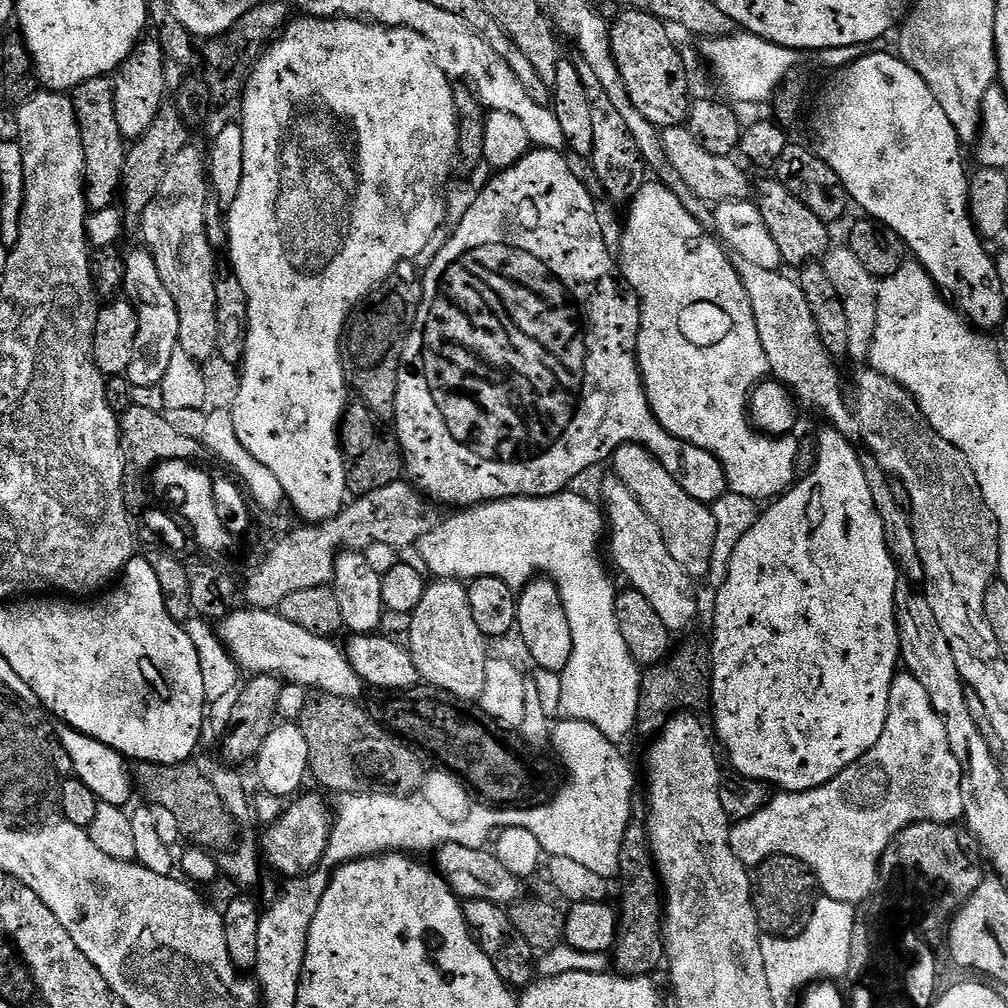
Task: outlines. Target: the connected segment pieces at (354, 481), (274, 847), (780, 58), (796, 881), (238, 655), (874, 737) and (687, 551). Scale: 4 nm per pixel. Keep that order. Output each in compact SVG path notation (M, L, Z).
M352 402L345 407L344 416L340 419L338 443L349 493L365 496L374 490L382 490L382 486L390 486L405 475L404 452L395 431L362 403Z
M304 796L293 799L292 804L281 811L278 819L272 821L263 829L264 837L260 844L264 847L264 856L268 864L276 872L281 872L284 878L306 876L319 865L332 833L333 813L324 805L318 796Z
M736 30L730 36L705 39L701 44L704 45L701 46L700 52L708 59L721 90L725 92L723 95L737 105L771 101L780 85L789 79L791 72L788 71L796 64L797 53L793 49L766 42L754 33L743 30Z
M770 856L755 869L753 897L757 920L765 935L788 939L802 934L819 896L816 876L800 860L789 856Z
M233 610L219 621L218 635L245 673L275 676L289 684L300 684L317 693L325 692L347 700L359 701L365 695L364 681L354 674L354 666L350 666L344 657L343 647L339 643L336 645L335 639L310 634L310 630L294 626L294 622L286 622L286 618L282 618L276 610L243 611Z
M825 427L820 441L816 444L816 465L805 480L797 479L782 496L773 499L759 513L754 522L734 550L726 574L725 584L715 593L716 617L712 620L712 702L710 713L716 719L714 736L724 743L728 760L737 768L741 777L761 780L786 792L814 790L830 782L842 770L846 770L858 758L862 758L882 738L886 726L886 714L890 702L890 686L898 671L900 660L900 635L896 629L896 586L898 569L882 534L882 518L870 498L870 485L862 470L861 453L853 441L846 439L835 428Z
M627 444L613 452L610 457L611 464L614 475L629 488L630 494L641 504L642 510L657 524L665 540L666 550L670 552L675 562L678 562L678 566L690 577L707 577L715 540L715 522L711 507L690 498L690 494L686 494L686 490L682 490L682 486L678 486L678 482L674 482L670 474L666 474L666 466L662 466L662 462L658 462L640 444Z

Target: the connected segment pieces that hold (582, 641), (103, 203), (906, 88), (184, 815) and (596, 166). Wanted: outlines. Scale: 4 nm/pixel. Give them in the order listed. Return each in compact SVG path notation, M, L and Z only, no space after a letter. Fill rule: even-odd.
M565 490L556 496L519 496L513 500L491 500L489 504L478 504L463 509L452 520L456 529L440 522L420 540L419 563L429 573L432 571L433 577L436 578L471 582L480 576L489 576L506 582L506 586L514 590L527 587L537 574L546 574L560 592L566 621L570 626L570 638L573 639L569 664L560 673L562 678L560 711L567 719L590 722L590 726L602 730L606 738L623 742L628 735L633 735L636 726L642 668L630 654L626 638L622 638L618 630L616 617L618 588L617 585L612 585L612 580L604 569L604 560L600 557L600 535L603 537L606 532L605 519L596 504L595 508L586 497L572 491Z
M108 76L90 78L72 89L70 99L76 111L78 126L82 134L82 146L86 154L84 198L92 212L113 207L117 203L118 193L122 188L126 141L124 135L118 130L118 118L114 118L112 81Z
M887 50L860 57L848 67L839 69L833 76L836 77L833 78L832 85L820 96L820 105L816 108L816 121L812 124L813 130L816 131L816 144L814 143L816 155L824 159L826 166L830 166L830 170L834 170L834 174L838 174L842 186L848 192L851 203L855 207L857 204L864 211L861 213L865 217L877 220L880 224L885 224L890 230L894 230L894 234L898 234L898 238L904 240L904 244L914 257L915 263L921 264L926 270L926 274L931 275L937 288L951 301L956 311L960 313L963 319L968 321L969 325L980 330L992 330L988 328L998 327L1004 320L1006 291L1002 282L999 281L996 260L993 254L991 256L984 249L986 247L985 241L972 224L972 214L968 211L968 181L970 176L967 171L964 173L964 156L960 153L962 145L954 126L950 126L950 118L946 118L942 106L938 106L938 98L934 98L930 86L926 86L926 82L922 82L922 78L905 60L900 59L899 55L893 53L891 56Z
M143 762L137 763L134 768L134 788L137 793L144 795L149 805L153 809L167 810L172 817L178 821L178 830L181 837L185 841L187 839L189 845L195 846L200 850L228 850L233 847L232 844L236 840L236 829L238 823L234 817L231 816L230 811L226 810L223 805L222 798L218 796L214 786L210 781L206 780L201 771L195 768L192 762L185 762L183 764L145 764Z
M583 62L576 64L577 72L581 76L582 85L586 88L586 94L591 96L591 117L594 118L594 146L590 157L592 172L596 175L598 183L604 187L604 192L612 200L617 200L621 206L627 205L642 190L646 182L646 165L642 158L642 150L638 150L638 142L634 142L634 134L630 134L628 127L622 122L622 118L610 106L610 102L604 97L604 93L598 90L594 70Z

